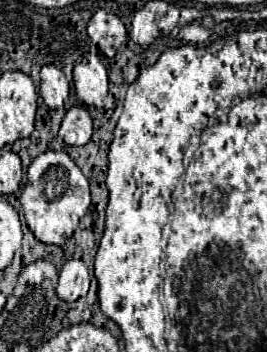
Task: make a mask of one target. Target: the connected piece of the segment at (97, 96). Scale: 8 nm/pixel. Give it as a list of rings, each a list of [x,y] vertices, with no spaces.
[[[85,55],[73,69],[73,85],[77,97],[85,105],[103,107],[103,99],[107,95],[107,71],[99,59],[99,55]]]

